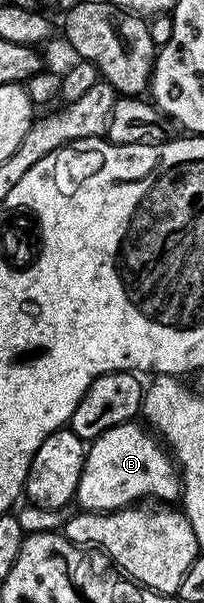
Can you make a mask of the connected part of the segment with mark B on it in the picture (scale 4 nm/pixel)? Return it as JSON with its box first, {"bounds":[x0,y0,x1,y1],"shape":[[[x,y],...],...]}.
{"bounds":[74,420,181,512],"shape":[[[132,420],[122,422],[109,432],[97,436],[86,447],[83,455],[83,471],[81,480],[75,489],[74,501],[80,502],[82,509],[87,512],[110,512],[122,510],[125,506],[134,506],[144,500],[158,500],[163,504],[171,504],[181,494],[181,474],[173,461],[172,455],[165,449],[164,443],[146,425]]]}

